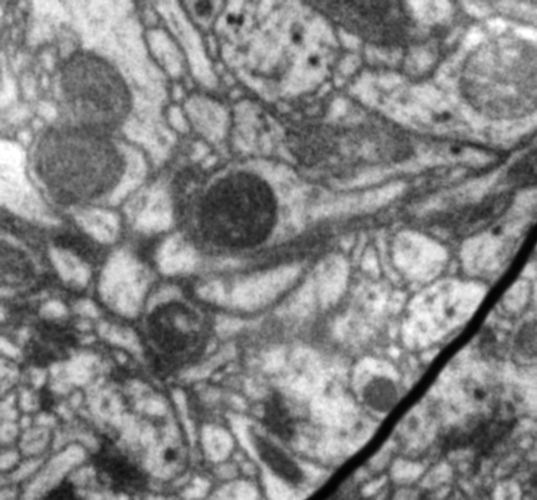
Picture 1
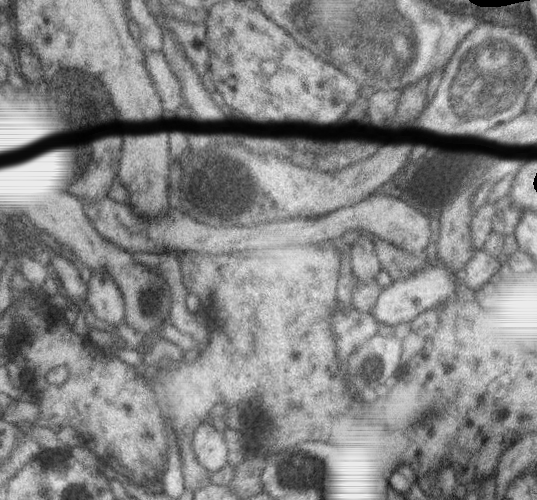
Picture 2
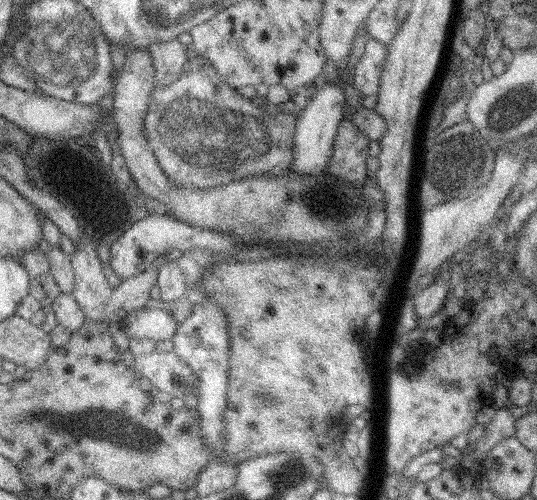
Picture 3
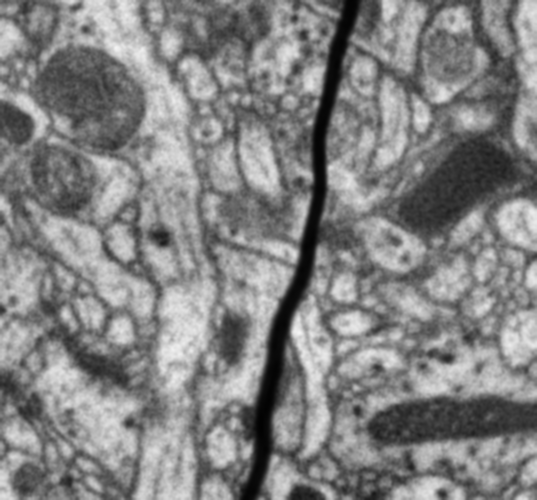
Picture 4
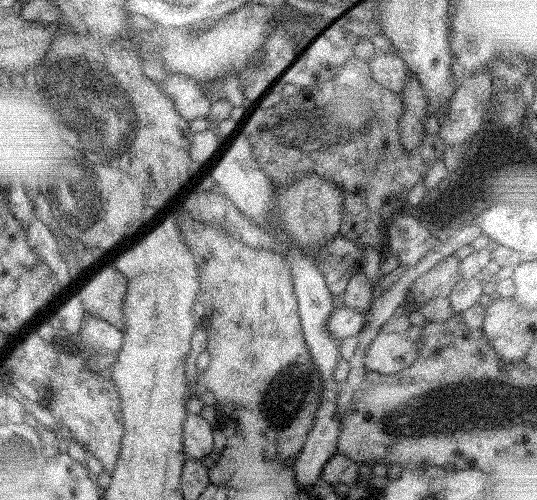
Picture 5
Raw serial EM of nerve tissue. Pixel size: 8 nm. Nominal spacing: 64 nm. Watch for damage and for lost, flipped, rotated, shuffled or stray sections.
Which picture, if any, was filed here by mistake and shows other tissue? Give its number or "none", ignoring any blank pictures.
none

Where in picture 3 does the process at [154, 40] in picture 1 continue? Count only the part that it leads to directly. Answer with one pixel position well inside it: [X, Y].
[364, 78]

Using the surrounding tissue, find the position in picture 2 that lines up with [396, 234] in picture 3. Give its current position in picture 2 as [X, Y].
[164, 216]

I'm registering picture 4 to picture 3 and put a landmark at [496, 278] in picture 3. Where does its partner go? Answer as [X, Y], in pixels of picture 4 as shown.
[18, 282]

